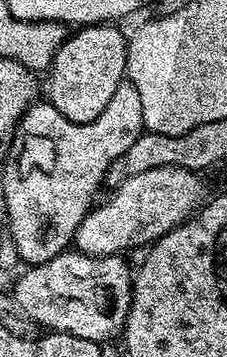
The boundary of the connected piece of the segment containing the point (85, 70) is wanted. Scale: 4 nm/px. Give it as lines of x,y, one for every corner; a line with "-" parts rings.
84,24
56,50
52,65
46,71
46,98
66,120
89,122
110,104
118,84
126,78
128,38
116,24

